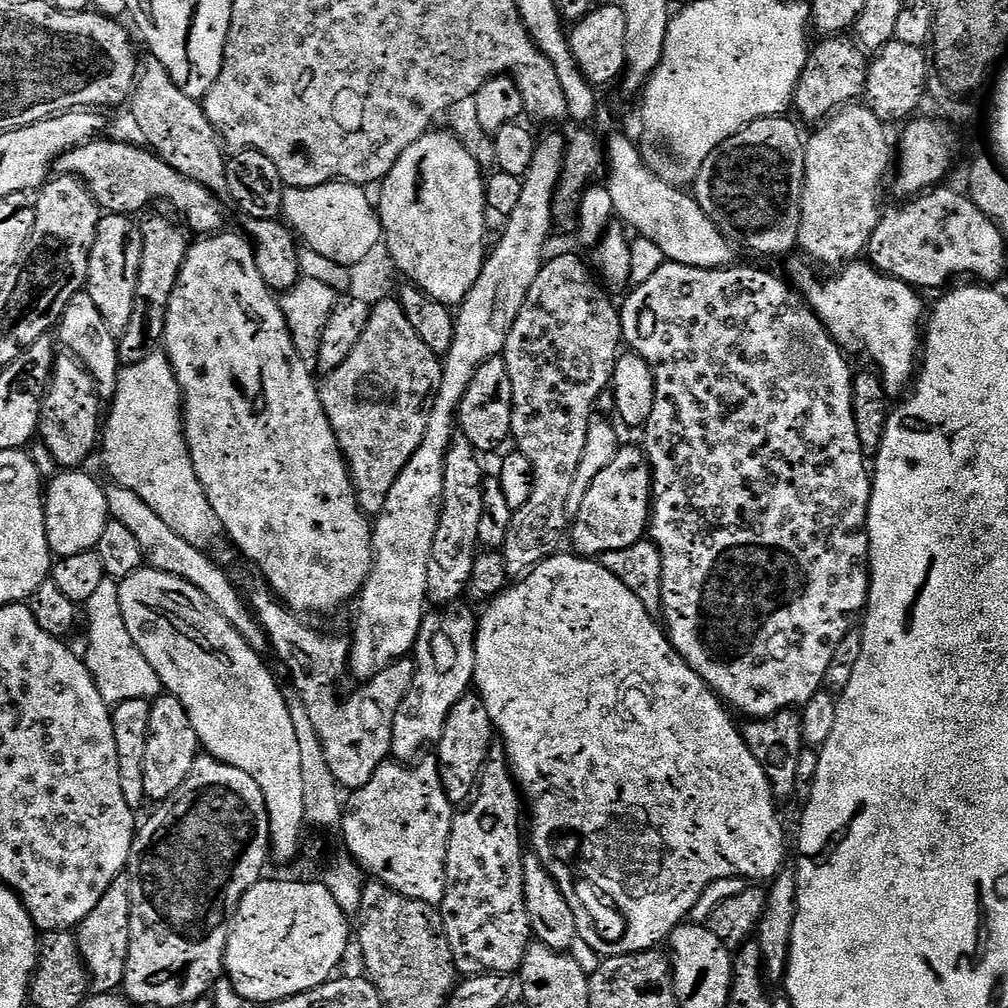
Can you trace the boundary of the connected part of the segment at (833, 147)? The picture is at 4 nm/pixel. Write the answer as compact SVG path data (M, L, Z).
M856 102L833 112L813 131L816 133L812 137L807 137L804 145L804 189L798 248L809 261L832 268L828 270L840 270L859 261L867 253L868 243L882 215L880 187L884 184L888 163L894 160L894 148L888 145L887 131L889 129L884 121L879 120L863 103Z

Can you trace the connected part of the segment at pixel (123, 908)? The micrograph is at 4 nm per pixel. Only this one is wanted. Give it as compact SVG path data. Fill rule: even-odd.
M119 876L102 894L102 902L75 929L80 956L88 971L90 988L96 994L112 994L123 985L130 950L130 910L132 909L132 877Z

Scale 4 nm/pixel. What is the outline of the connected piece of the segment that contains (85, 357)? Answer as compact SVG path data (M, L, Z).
M87 291L79 292L74 298L70 298L68 309L62 314L58 325L60 332L59 343L65 344L67 351L82 362L82 366L94 378L96 393L101 401L111 402L116 398L116 387L120 382L122 365L120 363L120 341L102 318L101 311L94 304Z

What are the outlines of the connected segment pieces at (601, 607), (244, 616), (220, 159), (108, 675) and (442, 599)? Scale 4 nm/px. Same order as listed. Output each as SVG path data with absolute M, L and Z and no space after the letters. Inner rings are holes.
M557 554L551 556L548 560L543 560L533 572L529 572L519 582L513 583L511 586L504 589L495 600L487 605L484 617L481 615L478 620L476 629L476 679L474 681L475 691L482 698L482 702L486 702L486 710L490 710L490 722L493 729L498 733L504 741L502 747L505 754L508 756L508 764L512 768L512 775L516 777L517 785L522 793L523 799L526 801L526 808L532 811L532 824L536 827L536 838L538 840L537 855L544 864L544 869L558 879L560 874L566 880L578 880L578 882L586 882L592 884L598 890L598 902L604 904L606 908L610 908L614 912L614 922L620 920L622 922L622 938L626 938L624 944L618 946L618 956L620 956L620 948L626 950L626 956L635 952L650 952L653 951L660 943L667 941L671 937L675 928L685 923L691 917L694 906L706 894L706 890L712 884L717 884L719 880L743 880L745 882L771 882L776 879L780 872L785 871L784 855L788 852L788 840L784 837L784 824L780 821L780 812L776 796L772 792L772 783L766 778L766 770L758 762L758 758L754 758L754 754L750 750L750 746L746 746L744 741L743 731L731 720L729 709L725 707L719 696L705 684L704 679L689 666L689 664L678 655L676 649L673 648L671 640L668 639L667 631L658 623L657 617L653 613L646 610L646 606L642 606L642 602L638 602L638 598L634 598L634 594L630 594L630 590L626 590L626 586L622 586L622 582L618 582L618 578L614 578L614 574L610 574L610 570L604 568L603 563L597 562L592 558L585 558L575 554ZM580 824L586 824L586 838L588 840L580 840Z
M112 486L107 489L107 495L111 519L122 522L122 526L134 533L138 546L142 546L147 567L174 574L174 578L182 578L182 582L190 582L190 586L202 590L210 606L214 606L214 610L218 610L218 614L222 614L222 618L226 618L226 622L230 622L230 626L234 626L234 630L238 630L238 634L246 638L246 642L255 652L264 654L269 651L268 635L256 619L249 601L245 597L244 600L240 597L240 592L232 585L231 578L208 557L207 551L190 546L190 542L186 542L186 538L182 538L178 532L166 526L166 522L162 522L162 518L158 518L158 514L150 510L150 506L142 502L142 498L138 498L138 494Z
M155 58L143 61L138 87L130 100L131 108L136 128L144 135L143 143L151 151L162 157L171 168L178 170L178 174L198 182L221 198L229 195L229 157L224 156L224 141L205 114L203 103L182 94L162 62Z
M108 582L98 586L94 598L88 600L86 611L88 611L86 663L106 703L115 706L131 700L149 702L155 700L161 695L162 685L158 674L154 674L154 666L150 666L146 658L142 658L142 650L134 646L134 638L130 638L130 630L126 630L119 587Z
M463 433L453 437L448 448L446 470L443 471L443 505L439 528L431 547L430 566L426 570L428 602L432 606L452 606L469 591L474 562L480 546L479 523L484 510L484 486L486 473L480 464L481 457Z

